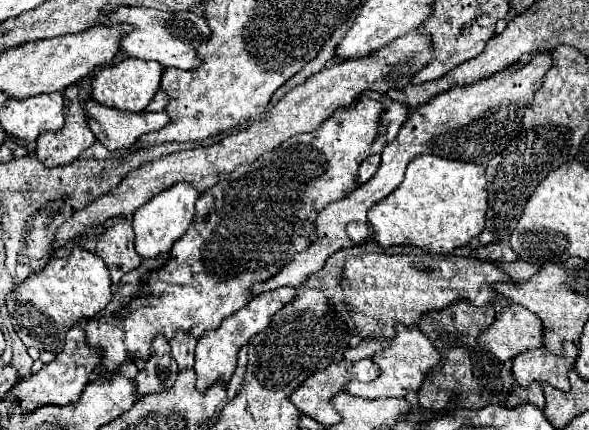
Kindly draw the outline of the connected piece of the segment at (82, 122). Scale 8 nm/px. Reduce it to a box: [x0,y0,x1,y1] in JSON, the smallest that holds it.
[35,76,95,166]

